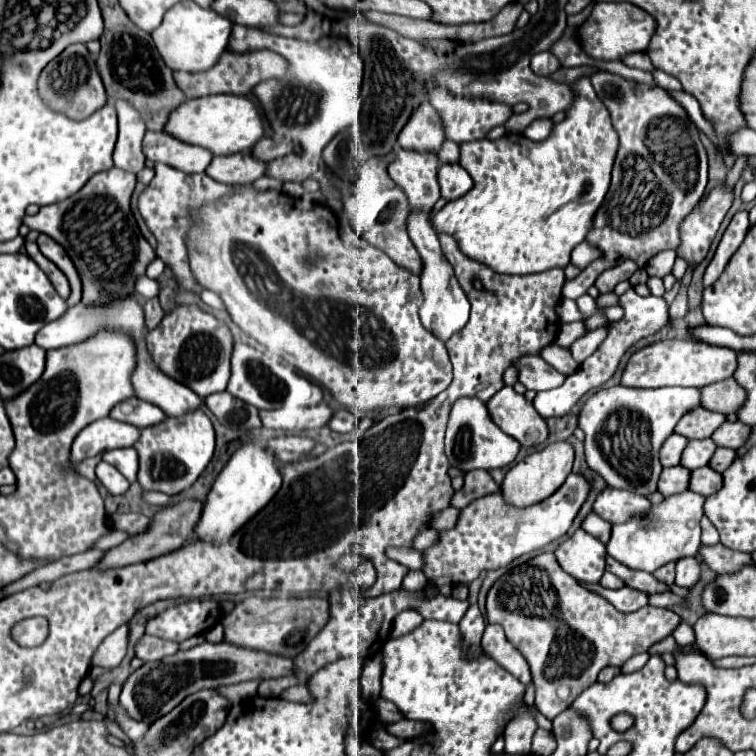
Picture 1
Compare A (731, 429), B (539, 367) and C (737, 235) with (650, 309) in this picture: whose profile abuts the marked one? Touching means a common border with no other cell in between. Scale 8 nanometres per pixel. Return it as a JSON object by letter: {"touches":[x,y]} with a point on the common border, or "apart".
{"A":"apart","B":{"touches":[552,388]},"C":"apart"}

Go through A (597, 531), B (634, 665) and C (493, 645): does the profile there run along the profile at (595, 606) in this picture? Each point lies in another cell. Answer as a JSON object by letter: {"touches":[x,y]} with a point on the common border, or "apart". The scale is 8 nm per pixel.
{"A":"apart","B":{"touches":[632,656]},"C":{"touches":[514,646]}}

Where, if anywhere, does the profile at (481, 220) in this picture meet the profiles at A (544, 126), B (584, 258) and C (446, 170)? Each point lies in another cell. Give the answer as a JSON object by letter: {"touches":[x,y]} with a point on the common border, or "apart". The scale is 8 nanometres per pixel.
{"A":{"touches":[539,140]},"B":{"touches":[573,248]},"C":{"touches":[472,182]}}

